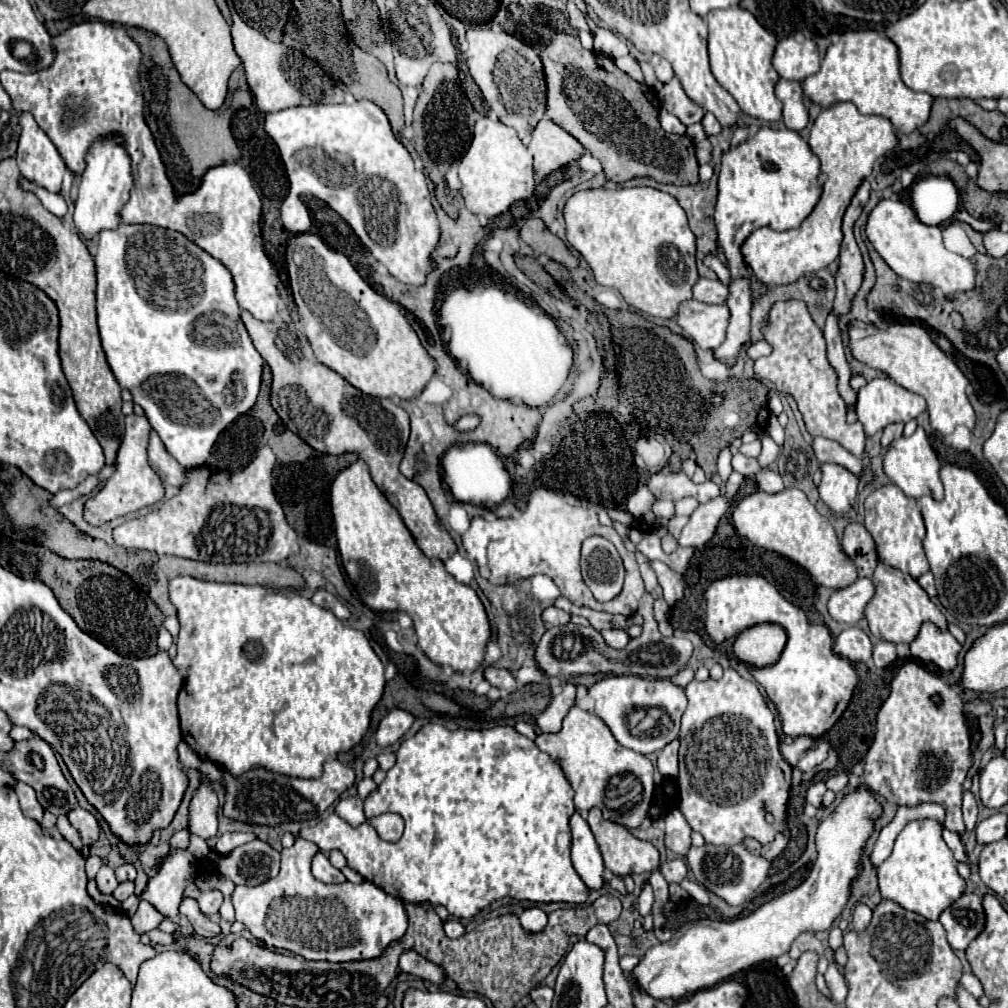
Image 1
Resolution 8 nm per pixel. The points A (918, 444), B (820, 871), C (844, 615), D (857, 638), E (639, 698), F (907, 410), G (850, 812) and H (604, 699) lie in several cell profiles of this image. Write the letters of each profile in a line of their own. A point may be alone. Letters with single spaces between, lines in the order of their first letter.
A
B G
C
D
E H
F

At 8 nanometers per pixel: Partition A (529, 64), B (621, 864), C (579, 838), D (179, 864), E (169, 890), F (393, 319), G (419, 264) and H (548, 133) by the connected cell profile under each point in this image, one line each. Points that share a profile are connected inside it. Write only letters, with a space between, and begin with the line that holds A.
A
B
C
D E
F
G
H

